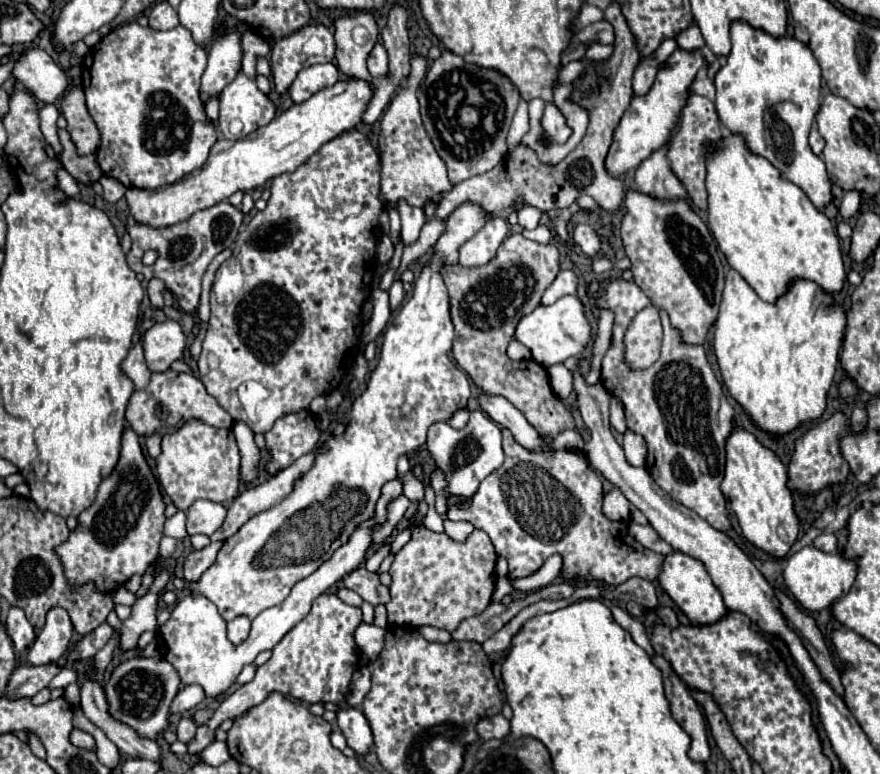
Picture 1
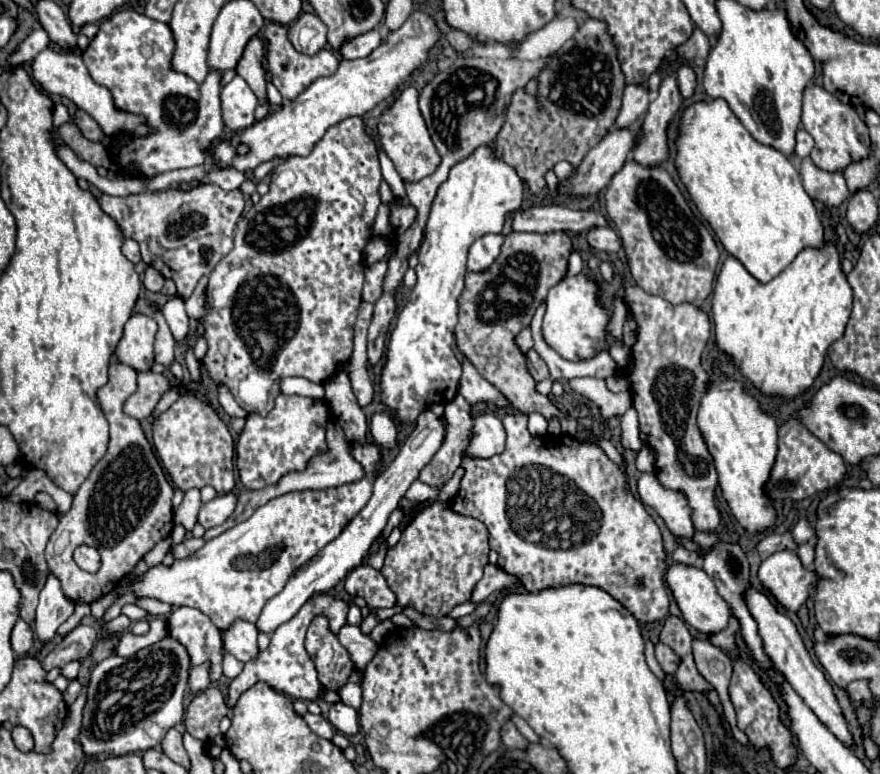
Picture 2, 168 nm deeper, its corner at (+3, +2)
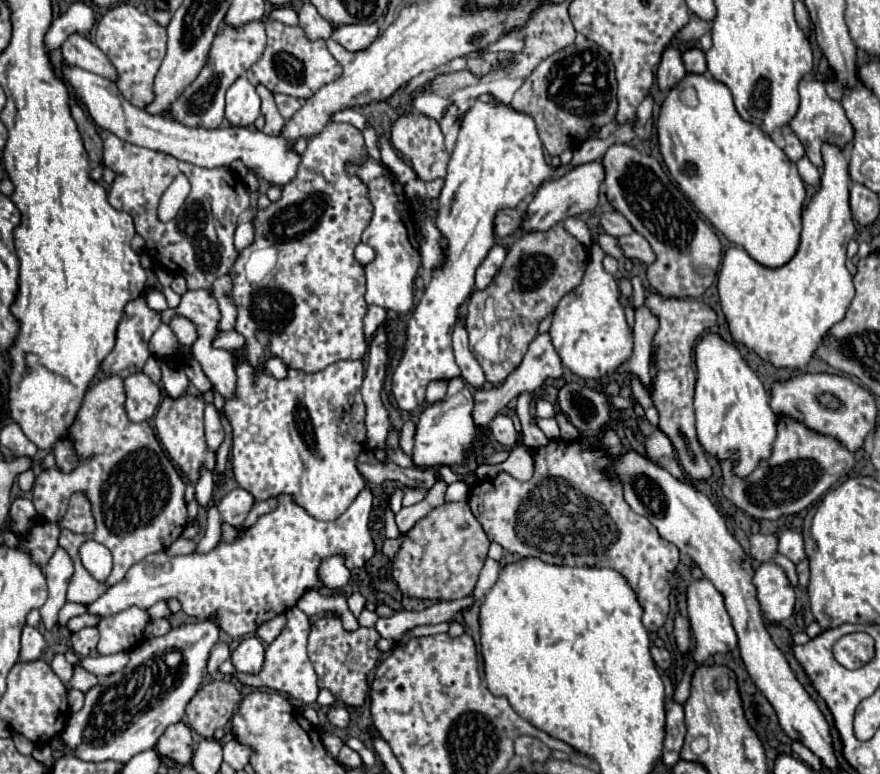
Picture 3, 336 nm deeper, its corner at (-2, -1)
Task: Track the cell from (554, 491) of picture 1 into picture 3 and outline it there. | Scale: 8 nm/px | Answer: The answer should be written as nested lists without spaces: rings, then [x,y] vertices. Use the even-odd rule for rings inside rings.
[[[613,430],[605,434],[603,446],[593,450],[579,440],[551,440],[547,446],[533,452],[535,474],[529,482],[519,482],[511,474],[499,472],[493,480],[473,484],[469,492],[469,506],[475,518],[481,522],[487,538],[501,544],[511,554],[521,558],[539,558],[555,566],[595,566],[617,570],[637,594],[643,608],[645,628],[657,632],[669,614],[671,580],[679,564],[679,550],[671,542],[663,540],[657,528],[645,516],[635,514],[623,498],[621,484],[605,476],[605,462],[615,462],[615,458],[623,454],[623,444]]]

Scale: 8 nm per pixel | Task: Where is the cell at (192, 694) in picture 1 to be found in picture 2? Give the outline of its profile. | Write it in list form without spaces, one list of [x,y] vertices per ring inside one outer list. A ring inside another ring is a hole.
[[[196,665],[190,669],[190,689],[200,693],[210,685],[210,665]]]

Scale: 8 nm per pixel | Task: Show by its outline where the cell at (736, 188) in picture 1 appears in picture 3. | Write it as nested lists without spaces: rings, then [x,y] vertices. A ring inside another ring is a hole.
[[[687,74],[679,86],[667,94],[661,106],[657,136],[663,160],[679,188],[729,242],[745,248],[747,254],[765,268],[781,268],[795,256],[799,250],[803,208],[807,200],[797,164],[791,162],[767,134],[737,114],[731,90],[725,84],[703,74]]]

